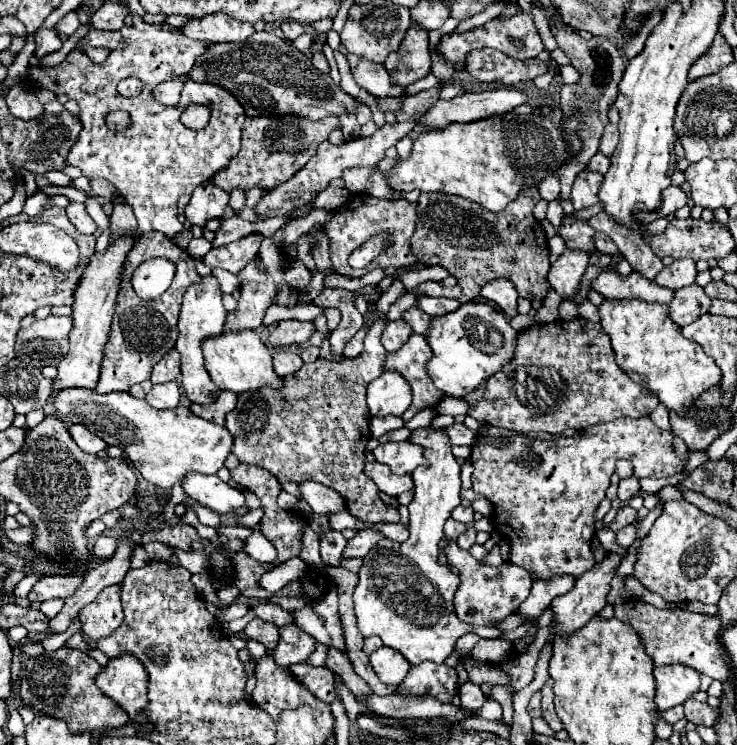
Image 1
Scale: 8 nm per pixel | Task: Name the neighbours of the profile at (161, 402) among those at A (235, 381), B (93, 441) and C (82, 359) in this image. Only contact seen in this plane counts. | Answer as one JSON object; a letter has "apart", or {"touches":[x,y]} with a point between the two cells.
{"A":"apart","B":"apart","C":"apart"}

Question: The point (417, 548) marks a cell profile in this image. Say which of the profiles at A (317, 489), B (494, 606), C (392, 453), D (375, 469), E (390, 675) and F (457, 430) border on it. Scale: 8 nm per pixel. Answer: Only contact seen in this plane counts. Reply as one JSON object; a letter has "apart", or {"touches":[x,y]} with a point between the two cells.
{"A":"apart","B":{"touches":[454,608]},"C":{"touches":[423,453]},"D":{"touches":[413,483]},"E":{"touches":[399,652]},"F":{"touches":[447,437]}}

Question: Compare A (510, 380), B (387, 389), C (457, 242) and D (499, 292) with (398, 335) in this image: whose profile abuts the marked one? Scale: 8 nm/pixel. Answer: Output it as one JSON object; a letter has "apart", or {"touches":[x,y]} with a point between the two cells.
{"A":"apart","B":"apart","C":"apart","D":"apart"}

